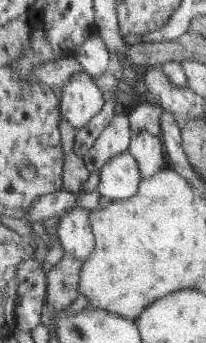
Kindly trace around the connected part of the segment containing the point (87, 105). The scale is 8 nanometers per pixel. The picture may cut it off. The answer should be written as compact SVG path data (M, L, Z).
M86 70L72 75L62 88L61 113L77 130L96 117L106 105L103 89Z

